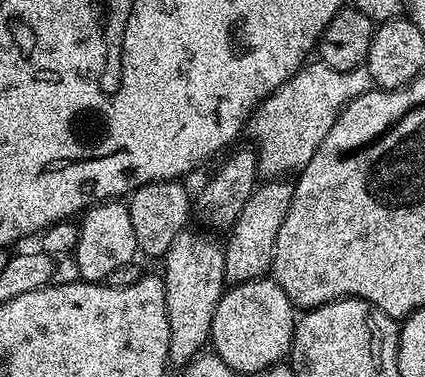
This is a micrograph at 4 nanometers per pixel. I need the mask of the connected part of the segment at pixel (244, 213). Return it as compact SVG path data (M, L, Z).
M272 179L255 187L248 201L244 201L240 217L236 217L234 226L229 228L230 240L224 243L227 284L251 283L253 279L263 278L273 268L276 233L280 233L280 225L284 225L284 217L288 217L293 196L293 182Z

